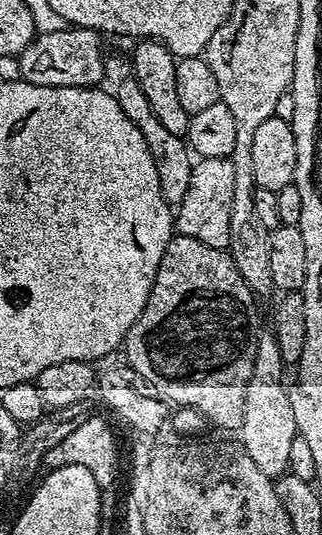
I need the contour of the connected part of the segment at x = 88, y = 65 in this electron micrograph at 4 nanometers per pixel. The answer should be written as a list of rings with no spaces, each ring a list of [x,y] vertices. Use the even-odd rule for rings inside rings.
[[[68,28],[61,32],[36,33],[22,52],[19,60],[19,77],[29,84],[38,86],[94,86],[103,78],[103,42],[98,30]]]

